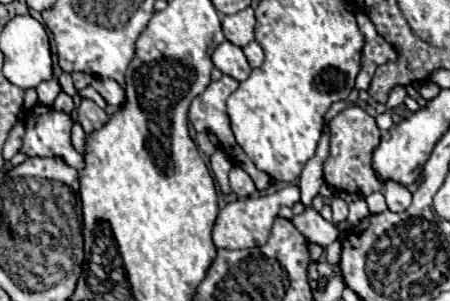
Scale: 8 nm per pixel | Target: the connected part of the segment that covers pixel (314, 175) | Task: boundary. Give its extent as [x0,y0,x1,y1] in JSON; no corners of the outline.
[299,128,329,208]

